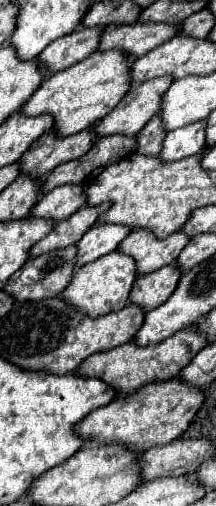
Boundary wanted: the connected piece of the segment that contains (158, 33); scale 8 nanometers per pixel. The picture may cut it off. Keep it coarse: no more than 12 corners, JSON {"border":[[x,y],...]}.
{"border":[[164,22],[106,26],[100,48],[132,60],[178,34]]}

